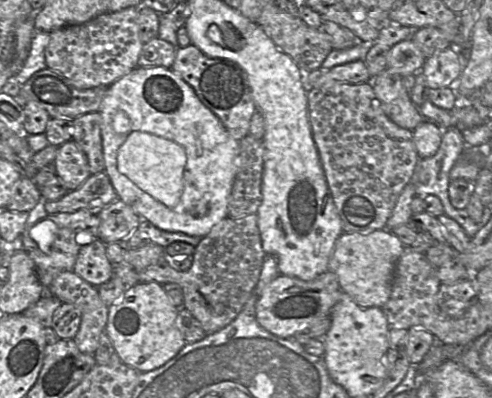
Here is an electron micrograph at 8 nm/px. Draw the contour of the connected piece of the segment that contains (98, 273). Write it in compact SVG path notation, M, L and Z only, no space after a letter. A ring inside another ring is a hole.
M95 239L82 246L73 270L89 284L98 287L111 280L113 268L107 257L106 244L101 239Z

